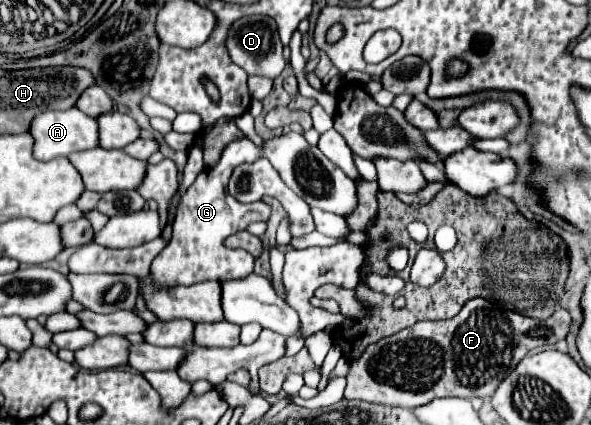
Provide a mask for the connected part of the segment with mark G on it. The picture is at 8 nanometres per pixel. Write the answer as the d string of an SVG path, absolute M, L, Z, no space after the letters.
M237 139L231 141L223 153L221 159L217 161L215 167L203 169L195 183L187 189L185 199L181 199L177 217L173 223L173 237L171 243L153 259L151 265L151 275L155 279L157 287L173 287L173 285L193 285L209 279L241 279L253 273L253 257L251 255L241 255L241 249L229 249L223 245L223 241L245 229L253 221L267 221L271 209L263 203L249 203L243 205L235 201L225 185L229 183L229 175L233 169L241 163L257 161L265 157L265 149L253 145L249 139Z

